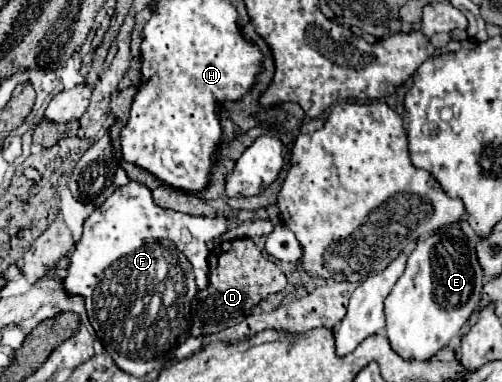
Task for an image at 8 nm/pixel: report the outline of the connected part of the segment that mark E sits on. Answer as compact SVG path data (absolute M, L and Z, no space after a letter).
M449 228L419 240L407 258L403 276L385 300L387 338L405 360L427 360L445 348L469 320L483 298L483 268L475 254L475 242L461 230Z

